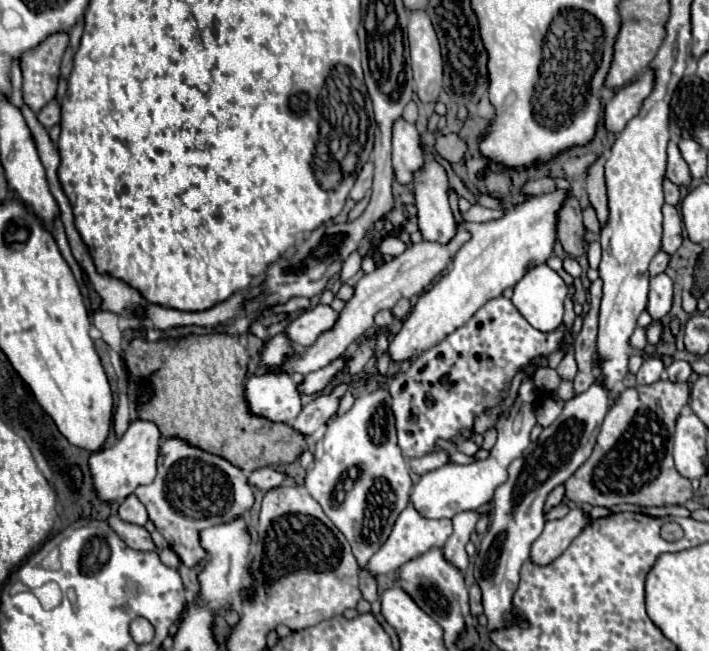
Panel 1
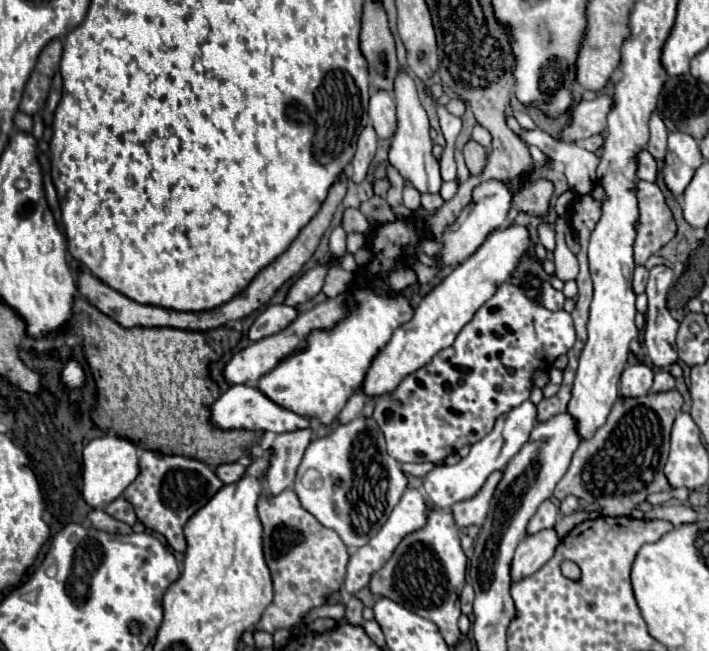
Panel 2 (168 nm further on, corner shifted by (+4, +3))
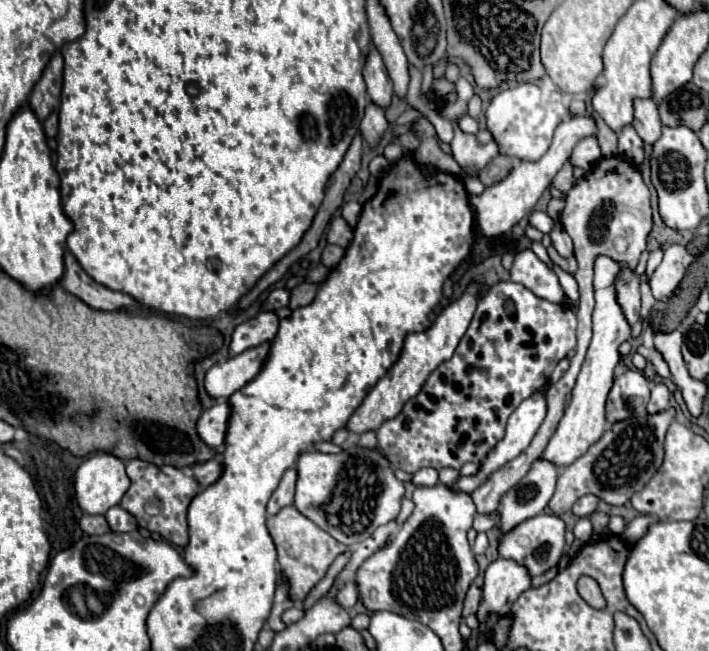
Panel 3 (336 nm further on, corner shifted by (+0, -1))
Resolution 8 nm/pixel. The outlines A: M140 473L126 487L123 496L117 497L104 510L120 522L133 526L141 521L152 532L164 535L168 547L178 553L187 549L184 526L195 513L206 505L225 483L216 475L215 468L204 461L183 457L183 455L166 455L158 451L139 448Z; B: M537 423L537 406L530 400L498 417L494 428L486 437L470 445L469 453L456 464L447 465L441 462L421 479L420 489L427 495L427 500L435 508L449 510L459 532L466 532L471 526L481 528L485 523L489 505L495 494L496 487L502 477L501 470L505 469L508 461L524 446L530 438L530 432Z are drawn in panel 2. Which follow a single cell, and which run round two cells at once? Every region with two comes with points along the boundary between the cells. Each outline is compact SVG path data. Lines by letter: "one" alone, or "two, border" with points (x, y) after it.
A: two, border (123, 495), (133, 508), (138, 520)
B: two, border (500, 471), (495, 470), (471, 497), (466, 500), (459, 500), (448, 509)

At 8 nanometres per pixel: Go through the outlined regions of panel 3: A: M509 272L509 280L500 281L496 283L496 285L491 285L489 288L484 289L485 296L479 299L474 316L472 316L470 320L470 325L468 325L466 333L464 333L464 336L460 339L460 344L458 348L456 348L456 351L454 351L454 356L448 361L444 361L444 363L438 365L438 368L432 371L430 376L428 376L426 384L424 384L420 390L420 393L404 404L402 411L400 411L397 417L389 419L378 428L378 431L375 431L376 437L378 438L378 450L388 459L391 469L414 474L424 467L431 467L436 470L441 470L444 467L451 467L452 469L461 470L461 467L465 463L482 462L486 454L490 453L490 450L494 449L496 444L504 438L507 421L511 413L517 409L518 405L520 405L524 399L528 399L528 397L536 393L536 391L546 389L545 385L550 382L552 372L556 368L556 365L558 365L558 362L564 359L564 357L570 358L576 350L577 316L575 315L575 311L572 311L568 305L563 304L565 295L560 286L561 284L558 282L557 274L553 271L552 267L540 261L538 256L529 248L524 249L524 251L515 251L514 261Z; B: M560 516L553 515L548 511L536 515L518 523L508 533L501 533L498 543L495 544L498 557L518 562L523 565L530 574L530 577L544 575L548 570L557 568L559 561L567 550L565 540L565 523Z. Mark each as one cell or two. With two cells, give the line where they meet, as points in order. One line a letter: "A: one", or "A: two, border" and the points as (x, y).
A: two, border (509, 280), (511, 279), (523, 284), (538, 296), (551, 302), (562, 304)
B: one

